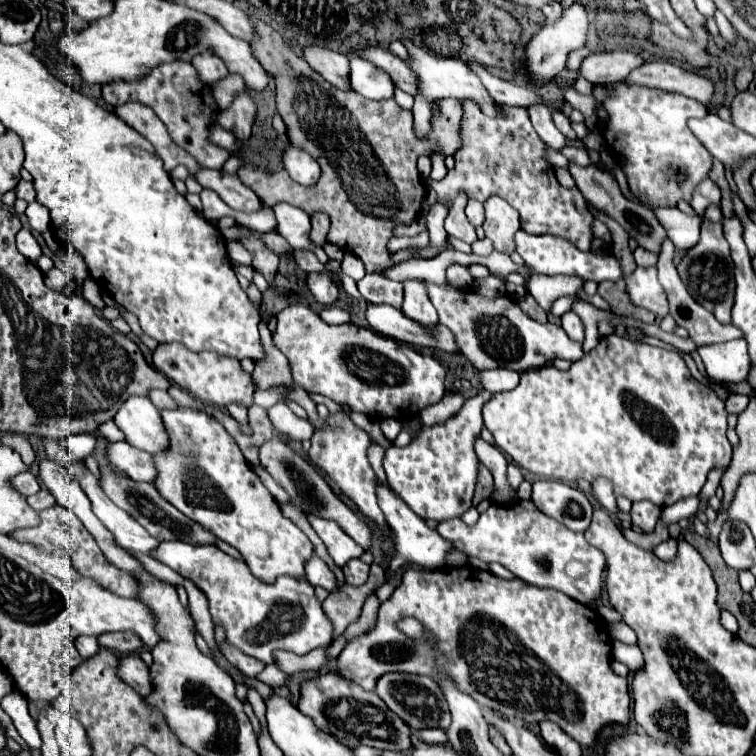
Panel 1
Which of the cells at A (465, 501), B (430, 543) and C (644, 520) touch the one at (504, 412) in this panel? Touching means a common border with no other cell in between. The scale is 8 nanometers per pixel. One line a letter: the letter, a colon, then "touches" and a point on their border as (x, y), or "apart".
A: touches (482, 408)
B: apart
C: touches (650, 501)

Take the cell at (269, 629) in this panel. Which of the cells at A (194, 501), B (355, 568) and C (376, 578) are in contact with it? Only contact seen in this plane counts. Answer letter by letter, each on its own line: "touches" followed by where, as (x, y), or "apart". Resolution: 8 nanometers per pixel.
A: touches (262, 580)
B: apart
C: touches (330, 619)

